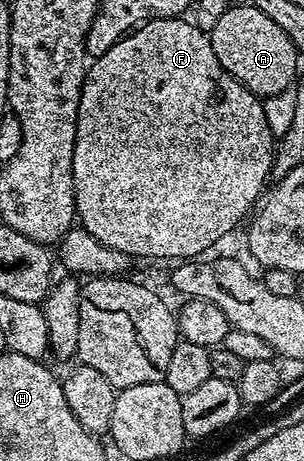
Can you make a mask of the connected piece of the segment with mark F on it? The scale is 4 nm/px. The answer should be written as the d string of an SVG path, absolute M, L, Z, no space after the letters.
M187 18L150 20L141 23L135 31L119 39L110 49L106 49L102 57L91 60L84 84L80 86L72 176L76 194L76 219L79 226L94 236L103 247L109 247L111 251L121 256L137 255L140 259L195 260L203 256L200 255L203 251L210 250L223 235L230 234L240 222L243 224L249 218L250 212L265 194L264 182L267 181L268 175L270 179L273 171L274 138L270 126L266 123L263 102L220 64L212 48L209 32L198 29L196 24Z

